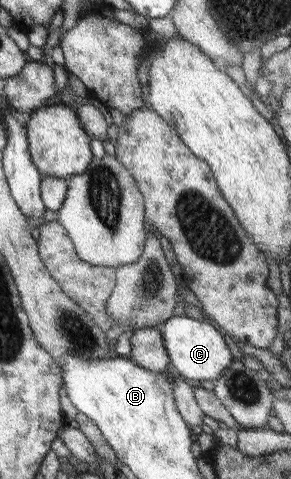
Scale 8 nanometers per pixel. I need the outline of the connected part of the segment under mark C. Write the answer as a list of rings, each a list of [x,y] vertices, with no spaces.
[[[173,316],[160,323],[157,329],[161,332],[161,340],[171,366],[183,378],[213,382],[235,360],[221,333],[209,323],[187,318],[187,316]]]

